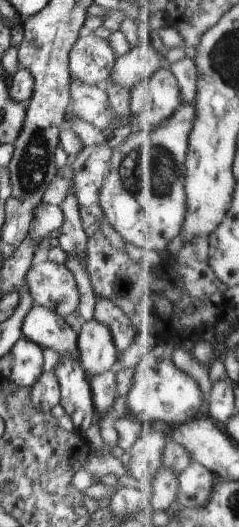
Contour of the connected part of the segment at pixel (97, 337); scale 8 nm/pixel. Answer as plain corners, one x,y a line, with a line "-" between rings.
95,319
85,321
76,342
80,367
86,379
112,368
117,352
106,326

